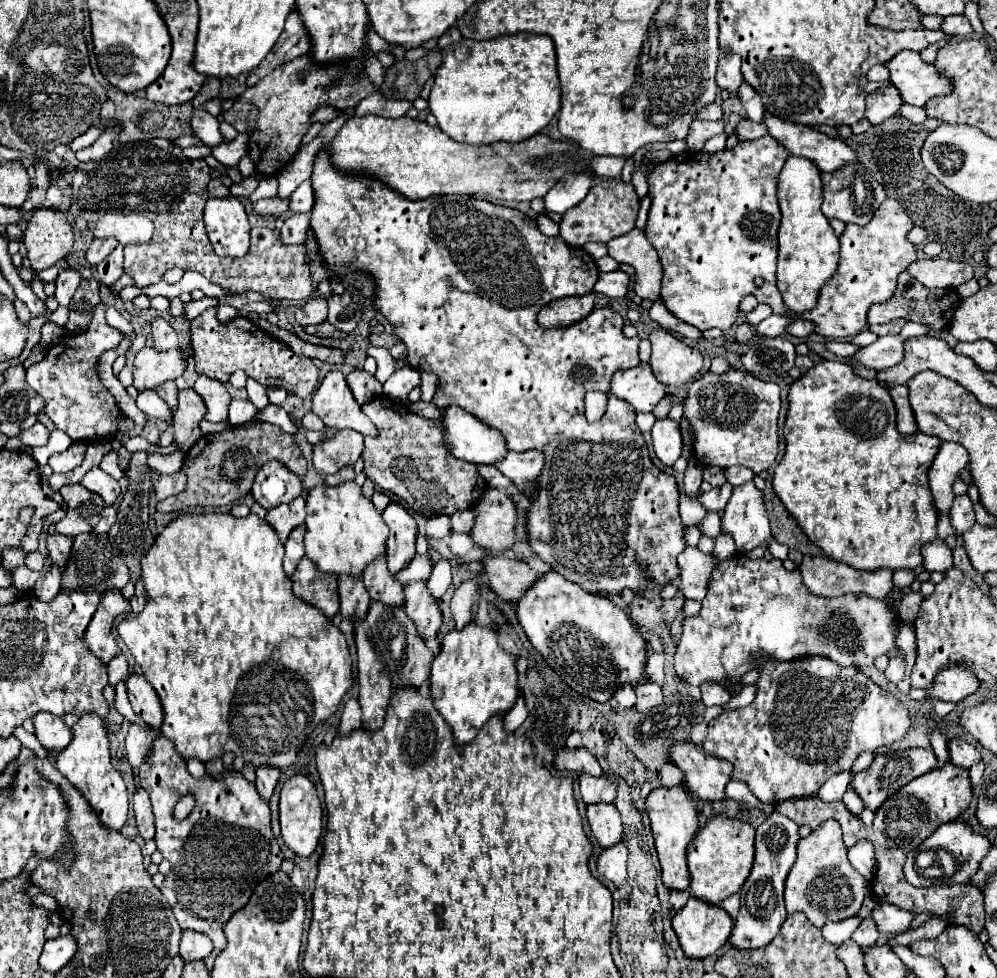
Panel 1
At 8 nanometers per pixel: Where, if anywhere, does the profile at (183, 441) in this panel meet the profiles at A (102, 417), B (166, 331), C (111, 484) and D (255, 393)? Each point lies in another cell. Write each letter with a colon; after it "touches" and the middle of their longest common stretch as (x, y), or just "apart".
A: apart
B: apart
C: apart
D: apart

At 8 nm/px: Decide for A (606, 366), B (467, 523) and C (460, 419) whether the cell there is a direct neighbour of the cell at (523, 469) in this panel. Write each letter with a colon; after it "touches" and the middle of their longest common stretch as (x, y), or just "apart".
A: touches (531, 449)
B: apart
C: touches (503, 458)

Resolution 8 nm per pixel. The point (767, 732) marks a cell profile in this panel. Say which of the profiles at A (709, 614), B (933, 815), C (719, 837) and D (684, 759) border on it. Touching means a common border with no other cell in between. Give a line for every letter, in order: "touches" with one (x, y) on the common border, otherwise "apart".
A: touches (811, 655)
B: touches (794, 798)
C: apart
D: touches (720, 759)

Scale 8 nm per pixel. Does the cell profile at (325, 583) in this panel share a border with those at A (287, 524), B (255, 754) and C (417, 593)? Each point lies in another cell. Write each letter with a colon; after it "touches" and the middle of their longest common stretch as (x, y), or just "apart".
A: apart
B: touches (307, 602)
C: apart

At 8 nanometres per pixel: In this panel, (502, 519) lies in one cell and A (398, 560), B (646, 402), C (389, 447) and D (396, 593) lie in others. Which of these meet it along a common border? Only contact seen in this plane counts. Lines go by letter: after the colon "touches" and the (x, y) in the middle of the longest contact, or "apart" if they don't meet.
A: apart
B: apart
C: touches (480, 496)
D: apart

